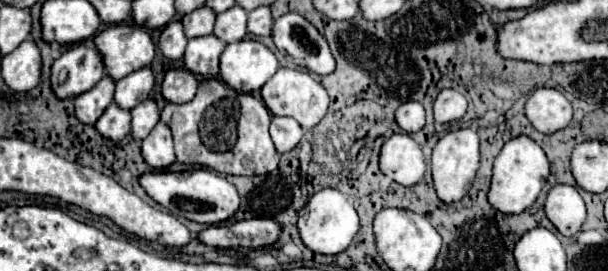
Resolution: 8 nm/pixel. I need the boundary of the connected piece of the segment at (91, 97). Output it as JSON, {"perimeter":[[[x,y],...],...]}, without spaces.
{"perimeter":[[[103,76],[91,90],[79,94],[75,102],[75,116],[83,124],[95,124],[105,108],[113,102],[113,92],[115,92],[115,82],[109,76]]]}

